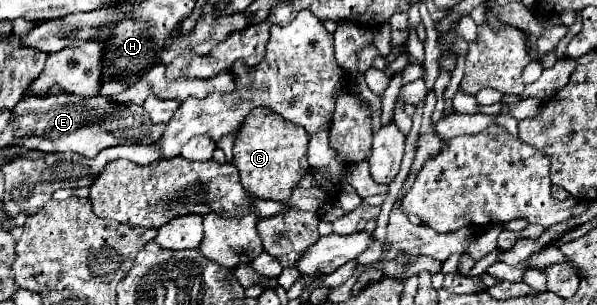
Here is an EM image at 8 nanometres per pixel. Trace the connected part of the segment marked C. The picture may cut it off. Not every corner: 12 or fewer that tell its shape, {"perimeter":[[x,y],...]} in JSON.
{"perimeter":[[254,108],[234,166],[254,196],[288,202],[310,170],[308,132]]}

